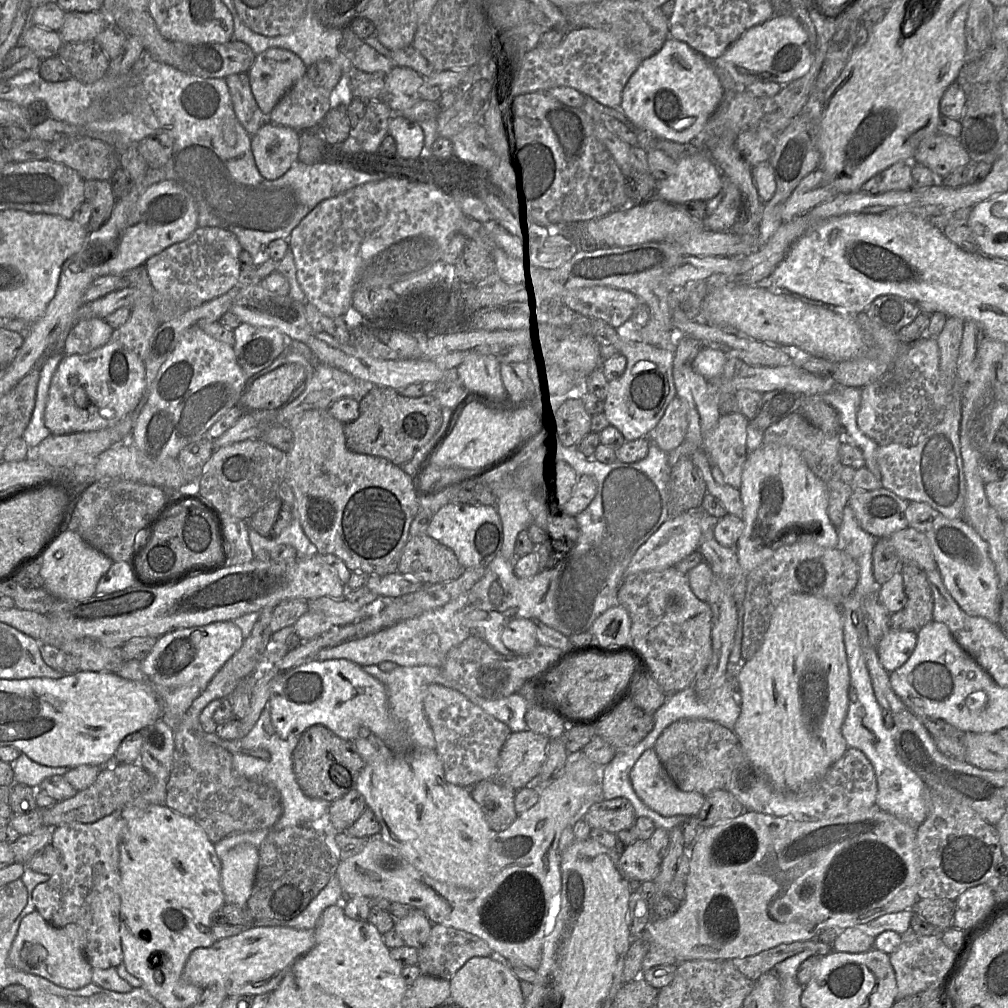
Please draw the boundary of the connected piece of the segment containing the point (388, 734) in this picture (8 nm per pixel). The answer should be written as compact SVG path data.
M346 659L312 661L278 676L268 707L273 726L278 736L284 740L299 737L313 725L321 725L349 742L374 734L398 755L406 754L414 748L407 729L389 711L387 691L383 683L366 673L360 665Z

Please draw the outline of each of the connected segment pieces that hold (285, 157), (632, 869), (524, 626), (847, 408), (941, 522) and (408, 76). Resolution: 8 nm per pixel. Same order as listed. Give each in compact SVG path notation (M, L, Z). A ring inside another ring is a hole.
M267 122L251 136L251 149L260 174L277 179L298 160L300 131Z
M637 839L627 845L620 856L620 867L628 879L654 881L660 872L661 860L648 841Z
M516 618L502 629L501 641L513 655L526 655L538 644L533 619Z
M835 384L833 389L822 398L833 406L839 415L843 429L841 436L839 435L840 441L861 449L868 470L880 480L880 469L877 463L878 444L860 430L857 422L862 389Z
M942 514L926 535L944 585L958 605L969 615L999 624L1001 587L986 542L963 519L948 519Z
M394 66L385 76L381 100L394 111L406 109L420 100L419 88L424 77L415 70Z

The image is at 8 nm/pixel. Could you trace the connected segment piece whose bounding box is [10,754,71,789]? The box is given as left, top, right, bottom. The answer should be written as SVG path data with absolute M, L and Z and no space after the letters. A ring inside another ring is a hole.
M20 754L10 763L14 773L14 782L36 789L43 780L51 776L62 776L71 768L49 767L31 760L27 755Z

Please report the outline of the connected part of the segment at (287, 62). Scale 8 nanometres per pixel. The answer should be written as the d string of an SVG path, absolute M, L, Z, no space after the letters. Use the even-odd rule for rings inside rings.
M269 48L256 55L248 76L255 100L265 115L306 73L306 68L296 54L286 49Z

